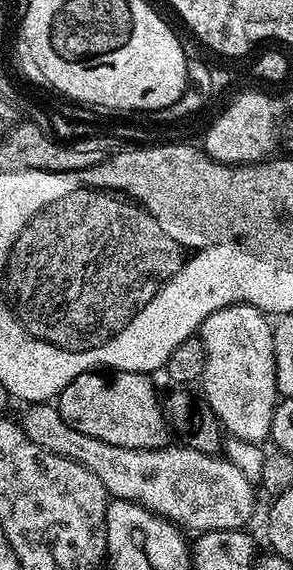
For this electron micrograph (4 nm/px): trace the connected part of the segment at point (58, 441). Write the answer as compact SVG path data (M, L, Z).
M51 403L29 404L23 410L24 432L38 442L38 446L70 458L98 474L112 500L133 500L189 533L244 528L256 508L254 484L223 455L202 454L187 446L146 450L110 446L110 442L90 438L90 434L71 428Z

